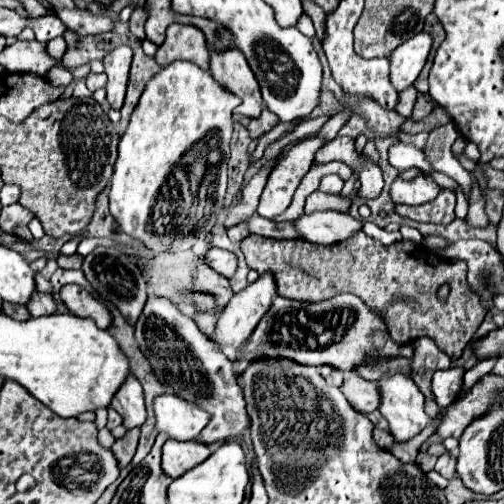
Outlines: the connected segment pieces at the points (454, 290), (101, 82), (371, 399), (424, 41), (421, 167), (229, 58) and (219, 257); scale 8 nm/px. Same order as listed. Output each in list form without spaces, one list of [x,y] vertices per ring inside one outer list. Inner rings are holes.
[[[361,232],[339,246],[317,246],[307,240],[283,242],[251,234],[241,246],[251,270],[273,274],[279,296],[299,302],[323,302],[339,292],[351,292],[385,320],[393,342],[409,344],[429,336],[451,360],[461,358],[487,314],[481,298],[467,284],[467,264],[463,260],[447,262],[423,244],[409,240],[383,246]],[[443,284],[451,286],[447,300],[439,300],[437,296]]]
[[[89,74],[87,80],[85,80],[85,84],[87,84],[87,88],[89,88],[91,92],[95,92],[95,90],[99,90],[99,88],[105,88],[105,84],[107,84],[107,74]]]
[[[355,370],[347,372],[347,378],[341,386],[341,392],[351,402],[351,406],[359,412],[373,412],[379,408],[379,386],[377,382],[363,380]]]
[[[419,32],[417,36],[403,42],[389,58],[391,62],[391,82],[401,92],[409,88],[417,76],[421,74],[429,52],[431,52],[433,38],[427,32]]]
[[[395,142],[389,148],[389,164],[395,170],[399,170],[399,172],[405,172],[409,168],[417,168],[423,174],[431,174],[433,172],[431,164],[425,158],[425,152],[419,150],[419,148],[415,148],[409,142]]]
[[[227,50],[223,54],[211,54],[211,74],[213,78],[223,84],[223,88],[231,90],[231,94],[239,96],[243,102],[235,108],[235,114],[259,118],[263,110],[261,90],[259,84],[239,50]]]
[[[213,248],[207,256],[205,256],[205,264],[209,264],[215,272],[219,272],[221,276],[229,278],[235,274],[235,268],[237,268],[237,258],[235,254],[227,252],[227,250],[221,250],[221,248]]]

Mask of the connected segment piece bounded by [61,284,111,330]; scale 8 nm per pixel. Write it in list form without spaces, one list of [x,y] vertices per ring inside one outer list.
[[[67,284],[61,290],[61,300],[67,304],[69,312],[73,312],[75,316],[83,316],[83,318],[91,318],[93,322],[97,322],[99,328],[107,328],[111,324],[111,312],[99,302],[95,300],[85,288],[79,288],[77,284]]]

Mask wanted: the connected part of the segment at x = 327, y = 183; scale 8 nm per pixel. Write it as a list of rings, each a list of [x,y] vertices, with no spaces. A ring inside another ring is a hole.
[[[329,174],[329,176],[321,178],[321,188],[319,190],[329,192],[329,194],[339,194],[341,188],[343,188],[343,180],[337,174]]]

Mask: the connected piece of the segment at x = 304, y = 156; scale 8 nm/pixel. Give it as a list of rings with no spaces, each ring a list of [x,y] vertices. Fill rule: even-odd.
[[[315,136],[291,146],[289,152],[283,154],[279,166],[273,168],[267,186],[263,190],[263,198],[259,202],[259,212],[263,214],[259,216],[273,218],[287,210],[293,192],[297,190],[301,178],[307,174],[307,168],[311,168],[313,156],[323,144],[325,144],[325,136]]]

